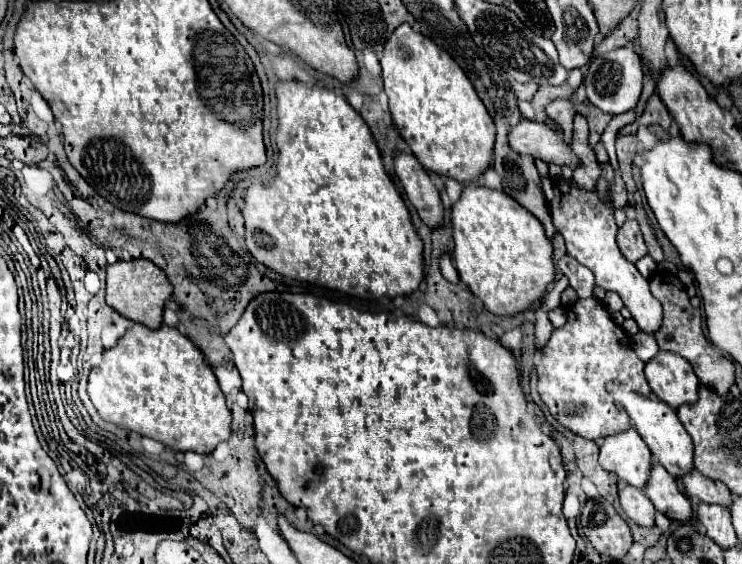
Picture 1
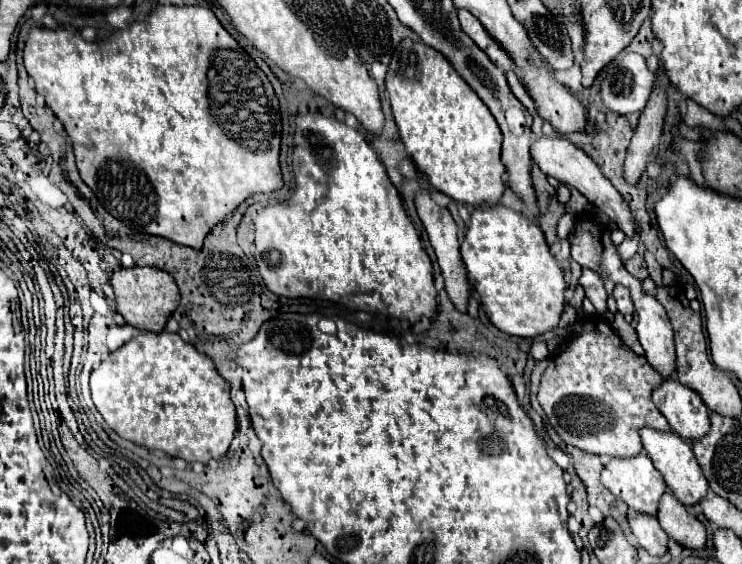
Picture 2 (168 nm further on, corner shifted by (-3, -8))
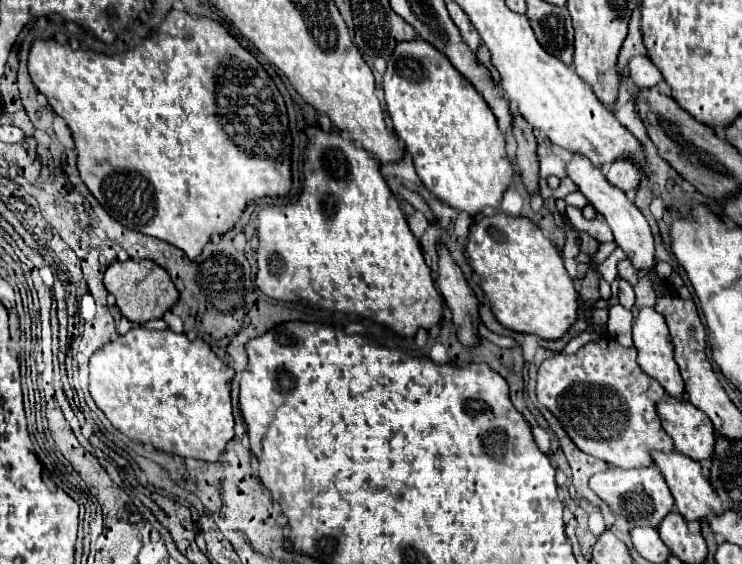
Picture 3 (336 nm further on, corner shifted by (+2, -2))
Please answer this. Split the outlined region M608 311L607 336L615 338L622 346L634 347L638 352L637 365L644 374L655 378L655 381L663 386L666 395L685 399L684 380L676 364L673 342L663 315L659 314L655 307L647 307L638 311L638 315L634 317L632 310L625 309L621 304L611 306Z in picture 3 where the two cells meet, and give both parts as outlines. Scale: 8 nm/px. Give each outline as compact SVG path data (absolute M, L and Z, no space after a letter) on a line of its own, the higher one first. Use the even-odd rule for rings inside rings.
M615 304L608 311L607 336L615 338L622 346L634 347L632 337L634 315L632 310L625 309L621 304Z
M647 307L638 311L638 315L634 317L632 337L634 348L638 352L636 362L644 374L655 378L655 381L665 389L666 395L676 399L685 399L684 380L676 364L673 342L663 315L659 314L655 307Z

